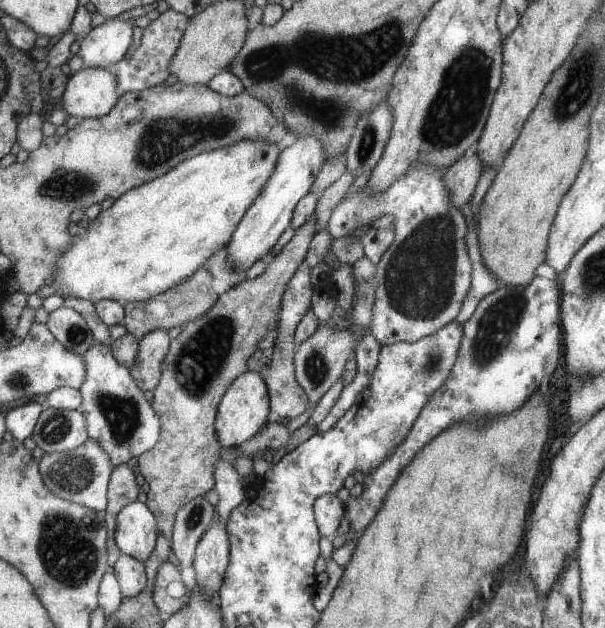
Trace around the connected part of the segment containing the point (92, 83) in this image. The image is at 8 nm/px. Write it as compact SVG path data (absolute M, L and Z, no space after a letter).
M81 67L69 76L60 98L68 117L103 117L114 108L119 98L113 69Z

